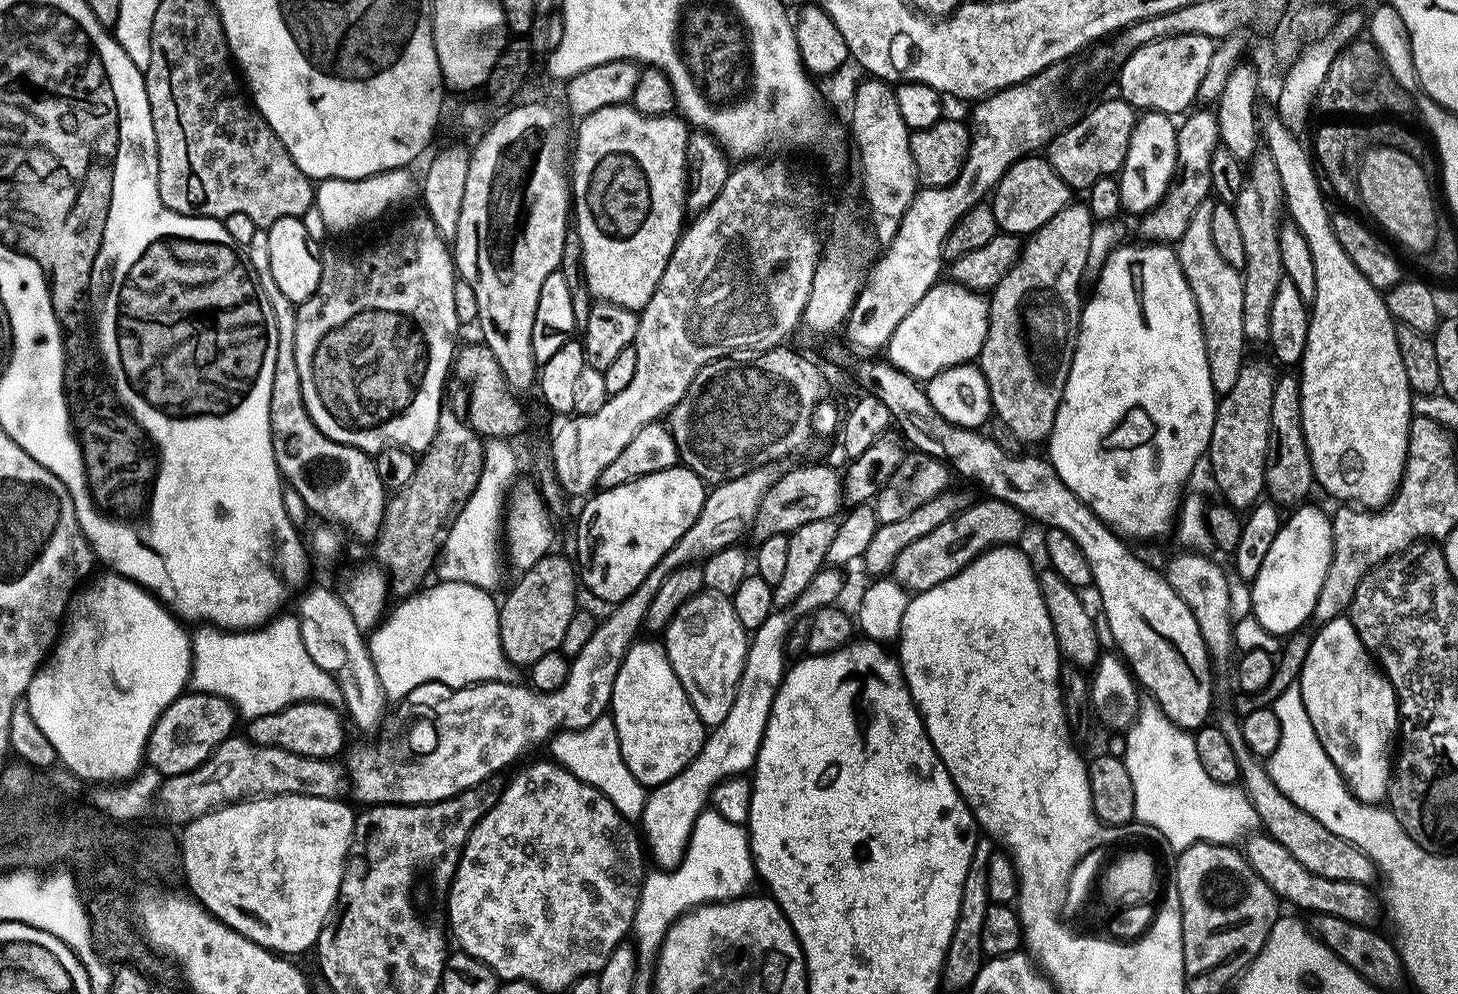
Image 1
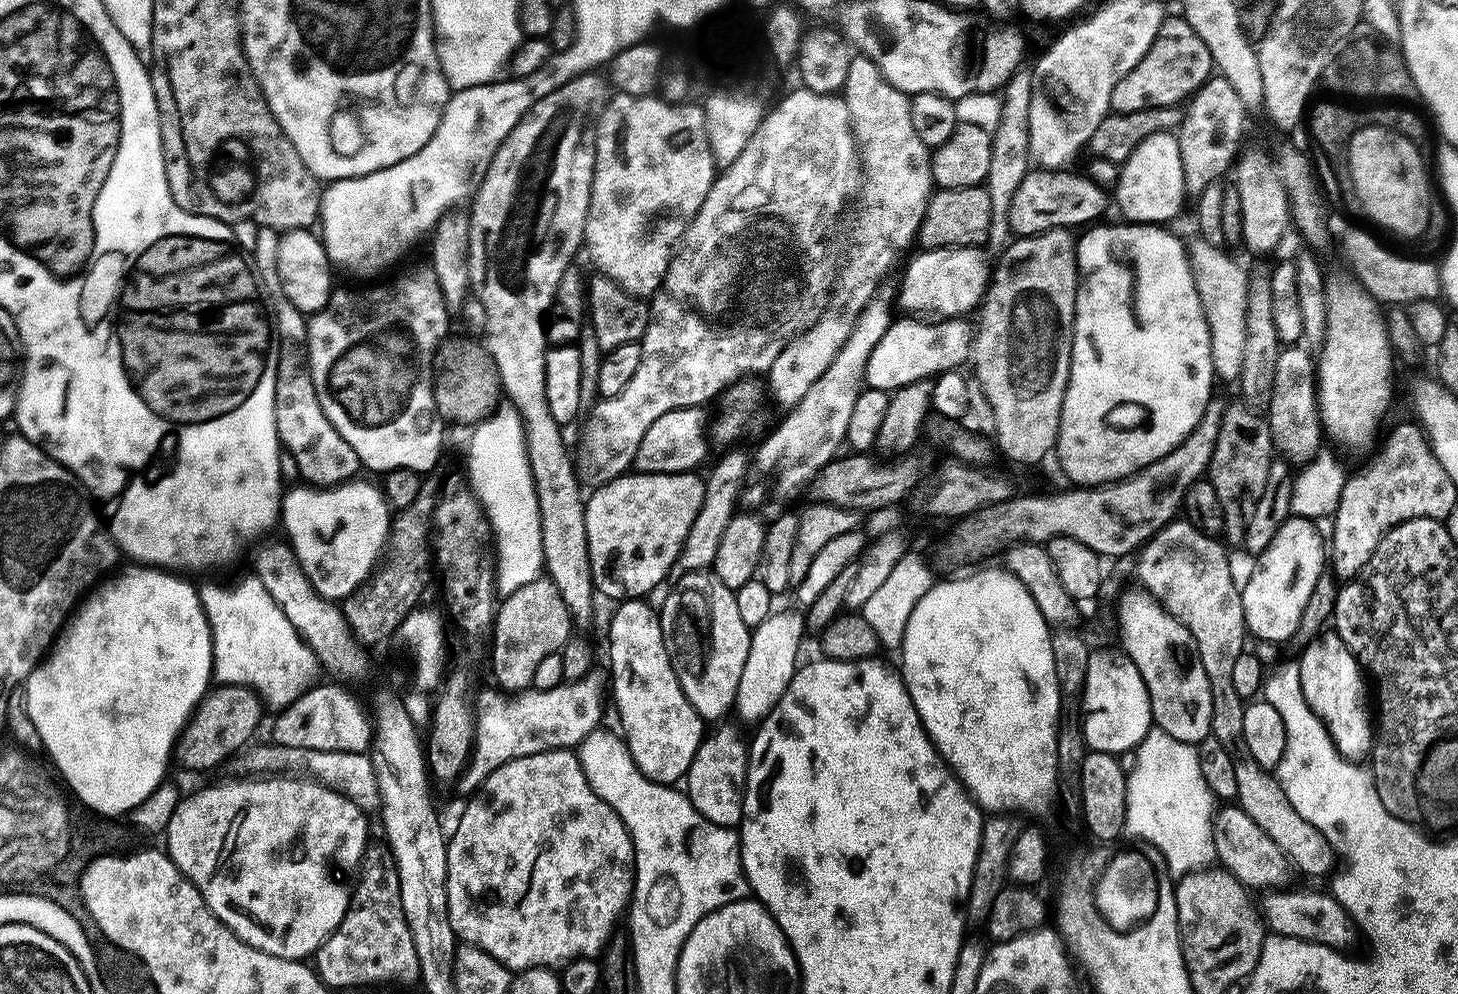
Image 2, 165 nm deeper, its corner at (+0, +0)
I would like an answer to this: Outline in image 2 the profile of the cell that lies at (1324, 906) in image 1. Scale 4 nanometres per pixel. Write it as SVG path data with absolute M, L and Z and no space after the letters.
M1224 806L1215 813L1212 822L1212 841L1216 847L1216 860L1249 889L1266 890L1281 884L1284 875L1290 872L1290 861L1278 846L1238 806Z

